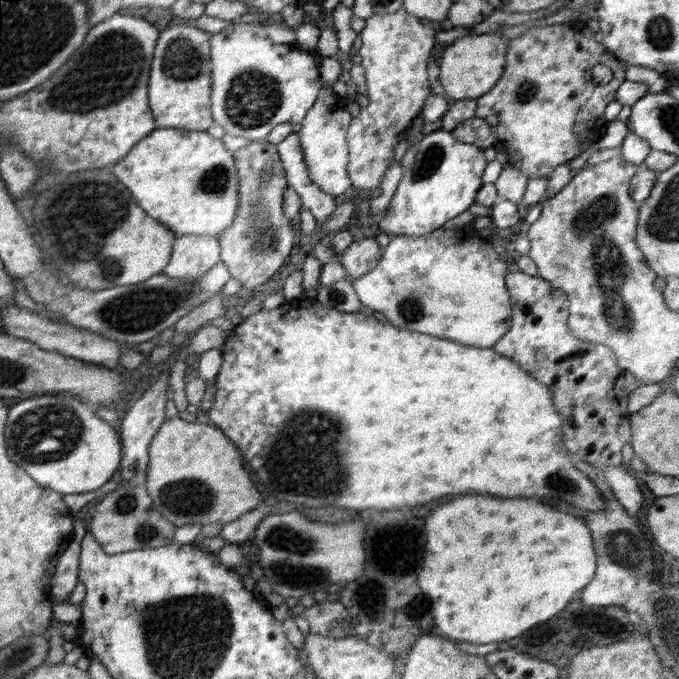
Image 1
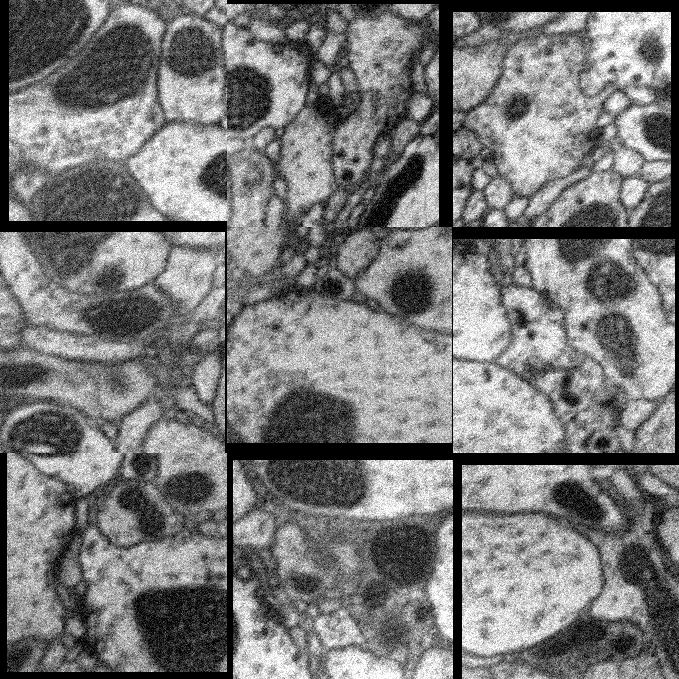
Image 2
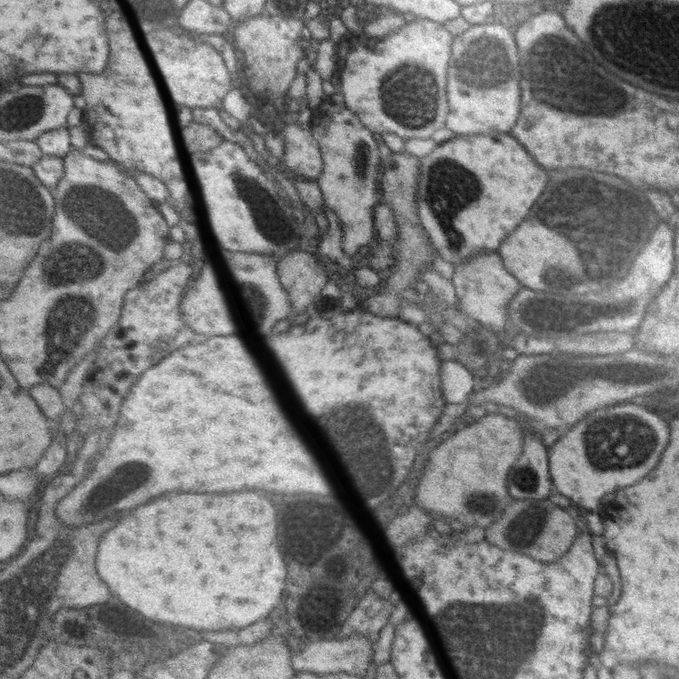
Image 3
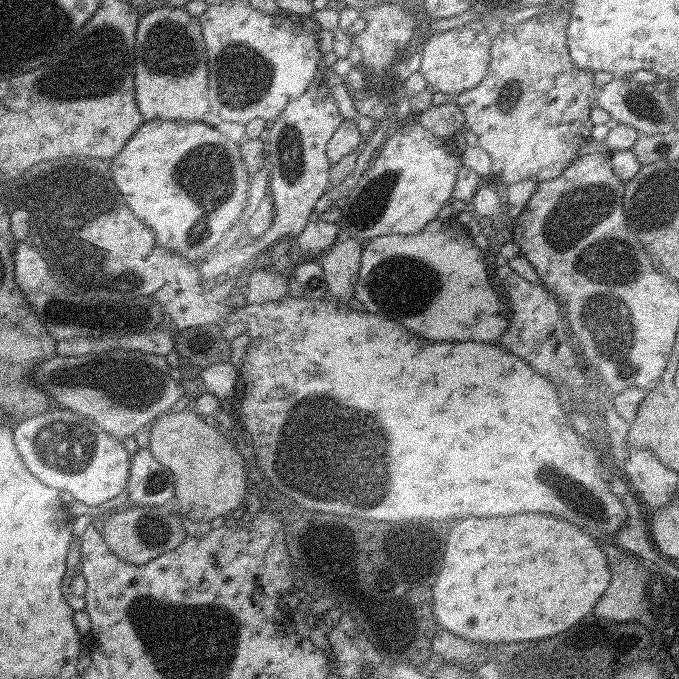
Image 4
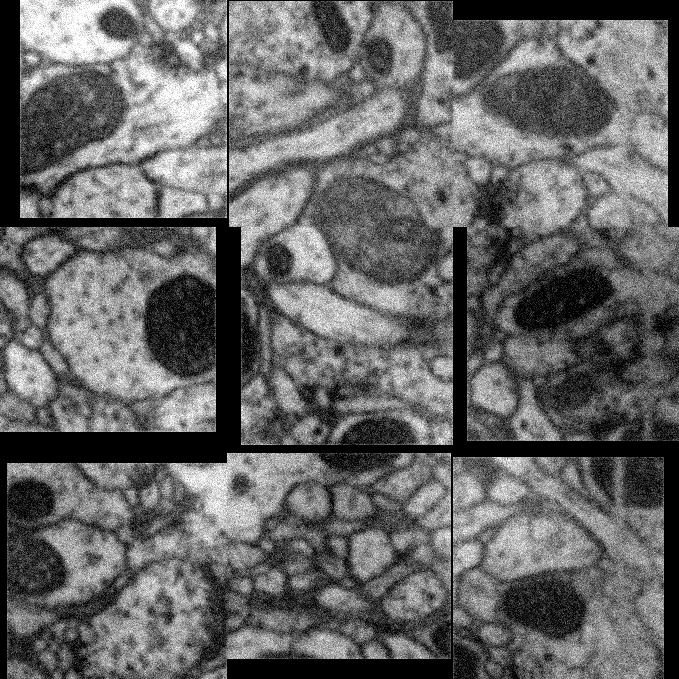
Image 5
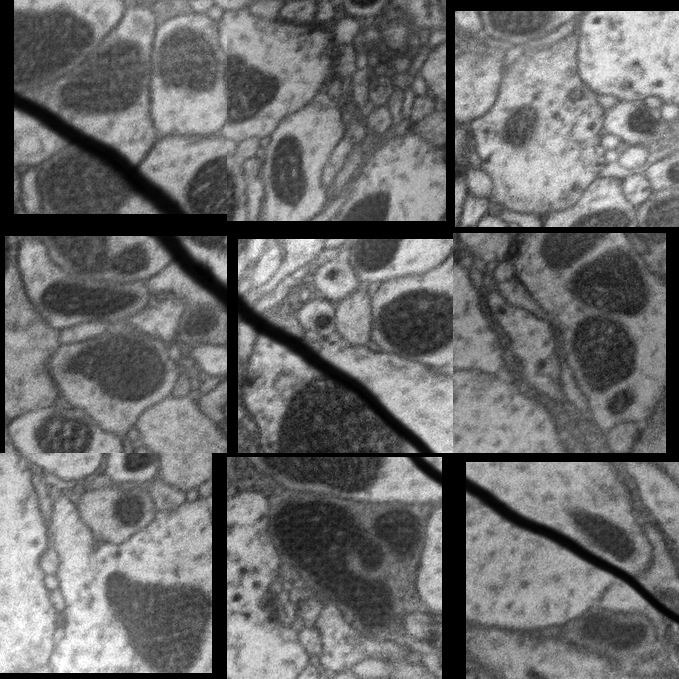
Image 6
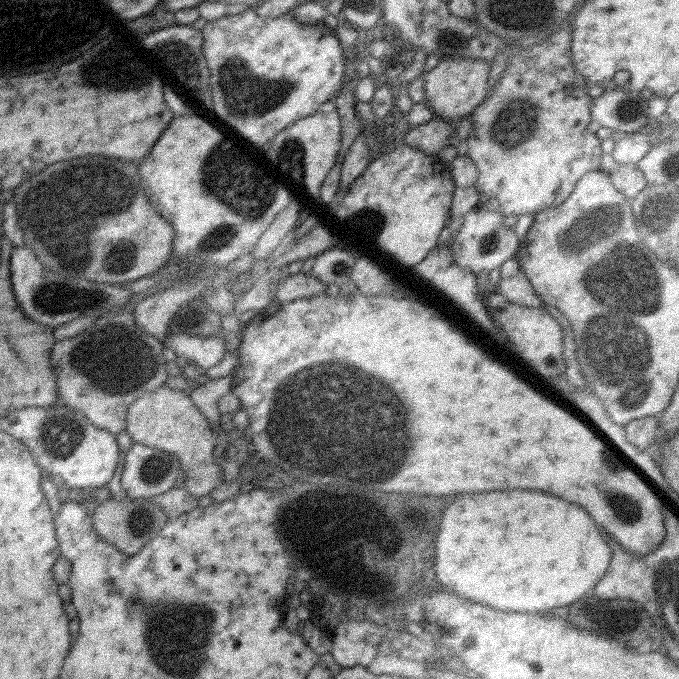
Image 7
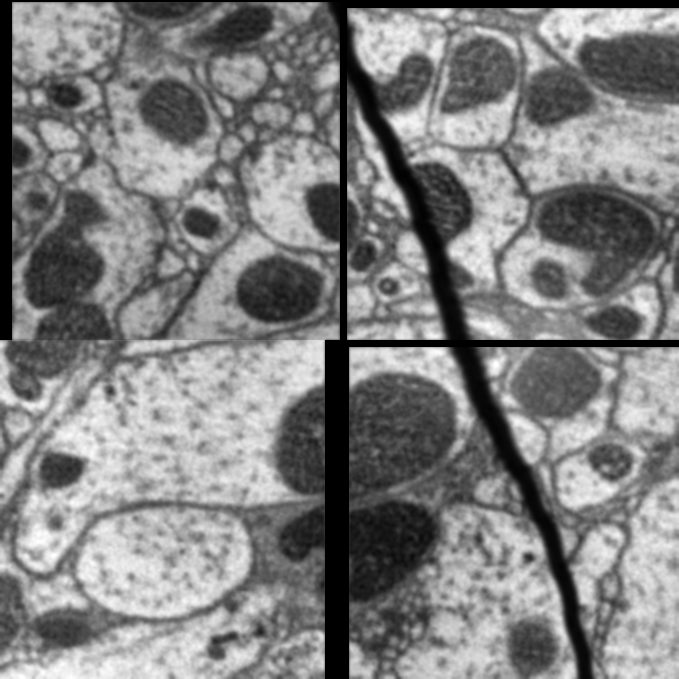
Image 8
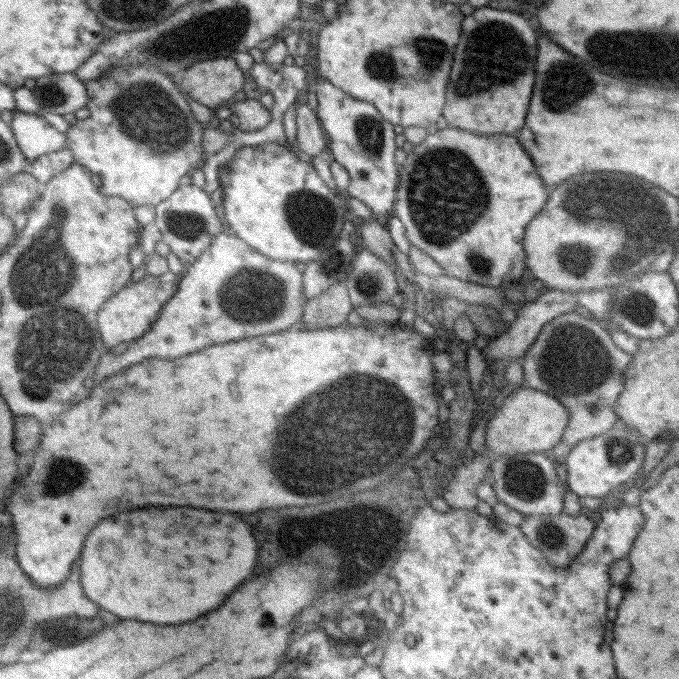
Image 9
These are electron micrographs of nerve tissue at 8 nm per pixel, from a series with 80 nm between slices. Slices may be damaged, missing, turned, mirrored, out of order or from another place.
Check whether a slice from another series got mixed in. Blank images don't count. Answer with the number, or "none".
5

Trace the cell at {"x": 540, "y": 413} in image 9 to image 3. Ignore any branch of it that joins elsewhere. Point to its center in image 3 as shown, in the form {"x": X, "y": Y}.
{"x": 465, "y": 482}

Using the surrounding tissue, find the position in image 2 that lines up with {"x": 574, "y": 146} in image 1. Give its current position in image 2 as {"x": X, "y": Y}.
{"x": 566, "y": 158}

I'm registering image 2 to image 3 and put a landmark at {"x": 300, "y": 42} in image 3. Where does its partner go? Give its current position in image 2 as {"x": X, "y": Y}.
{"x": 353, "y": 40}

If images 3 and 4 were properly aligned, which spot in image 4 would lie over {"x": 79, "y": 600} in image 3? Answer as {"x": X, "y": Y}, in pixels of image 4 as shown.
{"x": 623, "y": 614}

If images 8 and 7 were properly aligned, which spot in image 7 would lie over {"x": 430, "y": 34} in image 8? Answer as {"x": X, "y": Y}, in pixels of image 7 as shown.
{"x": 222, "y": 31}

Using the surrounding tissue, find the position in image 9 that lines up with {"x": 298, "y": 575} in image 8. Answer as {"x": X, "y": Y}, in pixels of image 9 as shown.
{"x": 301, "y": 580}

